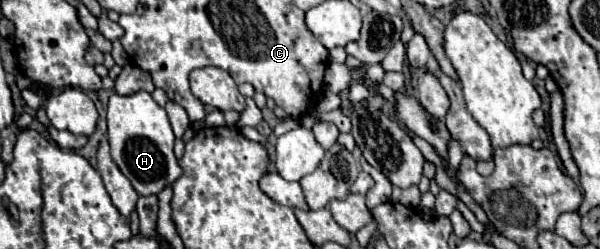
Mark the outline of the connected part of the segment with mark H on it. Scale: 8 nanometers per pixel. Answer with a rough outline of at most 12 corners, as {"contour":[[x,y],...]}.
{"contour":[[110,96],[112,160],[140,196],[182,176],[168,114]]}

